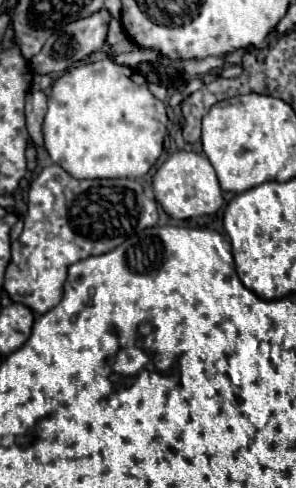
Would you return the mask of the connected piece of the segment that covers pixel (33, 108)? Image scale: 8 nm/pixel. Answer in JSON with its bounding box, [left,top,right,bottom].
[25,91,47,147]

